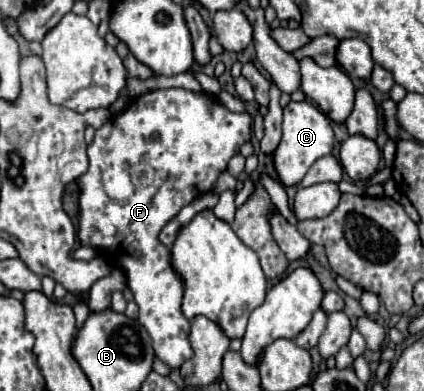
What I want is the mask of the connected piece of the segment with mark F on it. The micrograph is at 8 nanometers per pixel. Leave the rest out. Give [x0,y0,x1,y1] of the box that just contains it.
[77,88,251,368]

